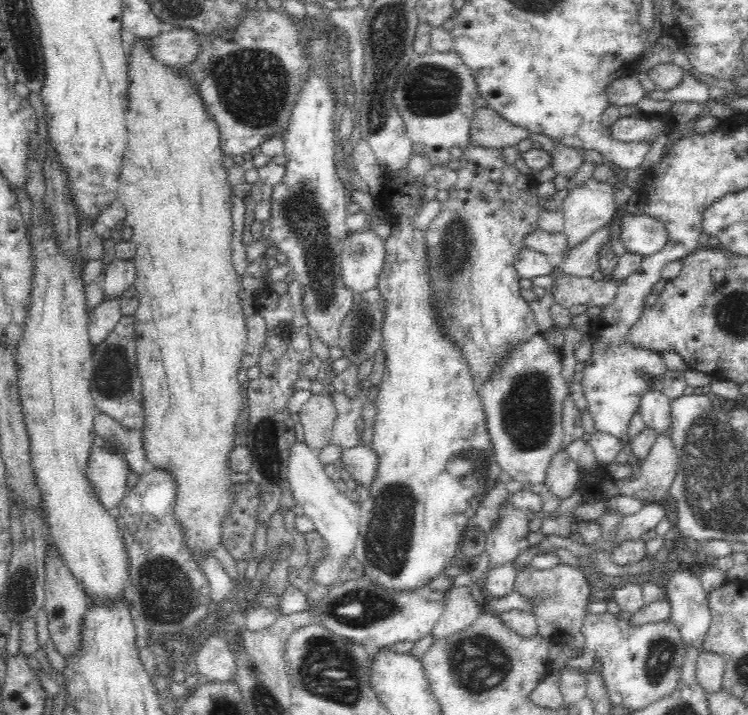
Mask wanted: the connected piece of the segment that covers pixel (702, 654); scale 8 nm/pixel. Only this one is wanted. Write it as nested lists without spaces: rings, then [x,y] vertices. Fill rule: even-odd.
[[[700,650],[697,658],[696,678],[708,694],[719,692],[725,673],[722,656],[712,651]]]

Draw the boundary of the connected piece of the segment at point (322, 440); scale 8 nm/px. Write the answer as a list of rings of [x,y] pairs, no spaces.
[[[331,394],[310,395],[298,413],[308,445],[321,449],[332,443],[332,430],[338,418],[338,409]]]

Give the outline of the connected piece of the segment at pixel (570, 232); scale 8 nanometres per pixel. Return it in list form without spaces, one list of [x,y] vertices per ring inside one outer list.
[[[594,177],[584,179],[582,182],[578,183],[574,188],[570,189],[567,192],[567,195],[564,197],[562,212],[564,216],[564,227],[562,232],[568,235],[568,250],[564,252],[561,256],[567,255],[567,252],[579,242],[586,240],[592,233],[597,229],[608,226],[610,223],[616,221],[619,217],[619,209],[617,207],[615,196],[614,196],[614,187],[607,182],[600,181]]]

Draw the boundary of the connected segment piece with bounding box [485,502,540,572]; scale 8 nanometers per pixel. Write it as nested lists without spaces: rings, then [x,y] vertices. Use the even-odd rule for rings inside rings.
[[[508,502],[504,506],[500,524],[487,534],[486,550],[490,556],[488,571],[513,563],[516,555],[526,551],[531,544],[528,542],[528,524],[539,513],[522,512]]]

